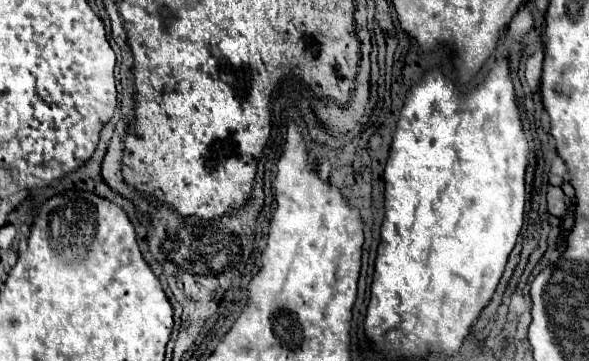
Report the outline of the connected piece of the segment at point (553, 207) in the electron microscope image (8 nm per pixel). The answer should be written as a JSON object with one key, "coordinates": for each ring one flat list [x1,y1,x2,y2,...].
{"coordinates":[[549,185,549,191,547,191,547,209,551,215,555,217,563,217,567,213,567,205,565,205,565,195,561,191,561,187,553,187]]}

